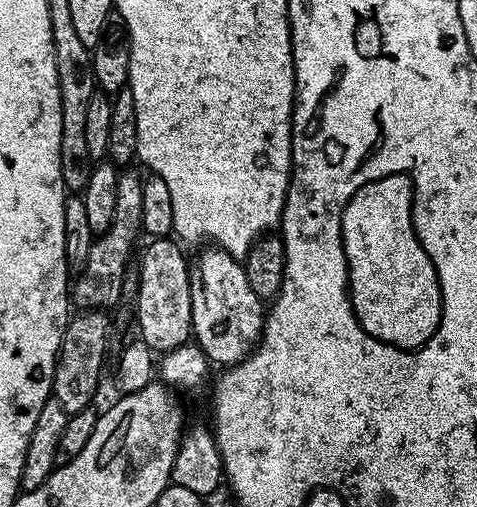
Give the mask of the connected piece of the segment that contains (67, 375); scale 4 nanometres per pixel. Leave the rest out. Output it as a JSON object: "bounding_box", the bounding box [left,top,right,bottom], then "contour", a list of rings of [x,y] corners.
{"bounding_box":[52,310,109,415],"contour":[[[100,310],[80,311],[68,321],[63,331],[62,344],[59,346],[58,356],[55,360],[52,397],[55,398],[67,415],[81,412],[81,408],[92,405],[93,396],[99,384],[101,368],[107,350],[107,330],[109,320],[106,313]]]}

